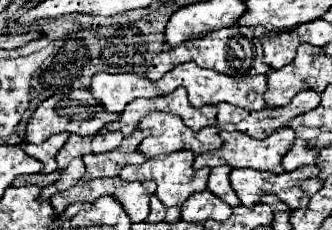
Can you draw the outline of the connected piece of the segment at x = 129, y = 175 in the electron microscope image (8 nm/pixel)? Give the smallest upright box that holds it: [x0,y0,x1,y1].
[119,151,211,207]

